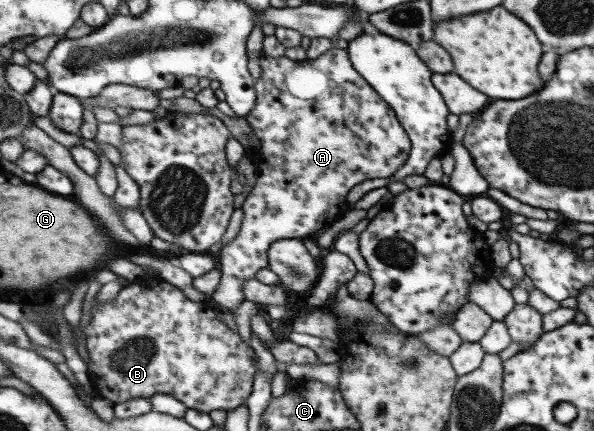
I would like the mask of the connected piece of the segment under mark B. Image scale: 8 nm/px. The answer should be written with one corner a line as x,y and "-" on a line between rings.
157,277
124,284
109,302
98,304
94,300
91,320
83,332
91,359
87,372
93,392
113,404
161,393
176,398
187,409
208,413
217,409
233,410
243,405
251,392
255,372
252,348
217,319
208,303
187,299
177,287

